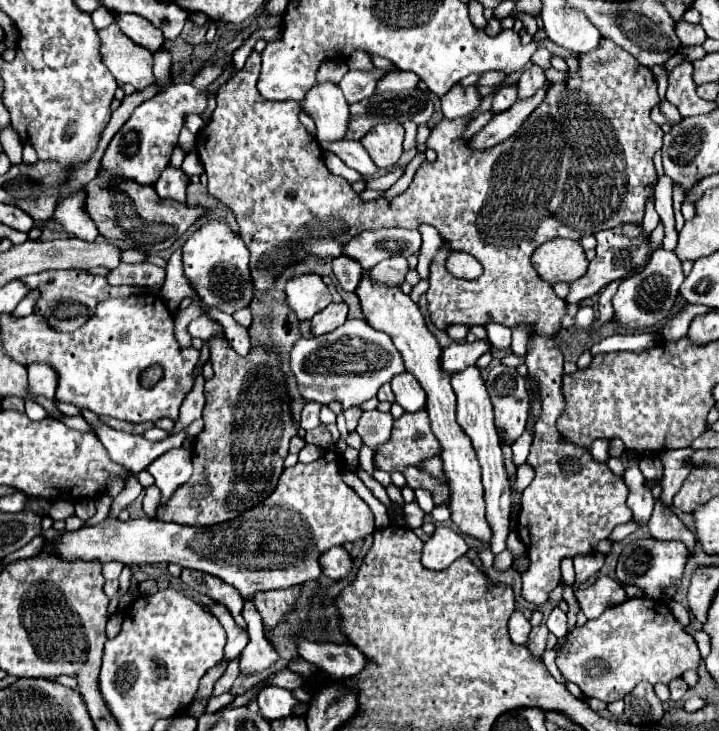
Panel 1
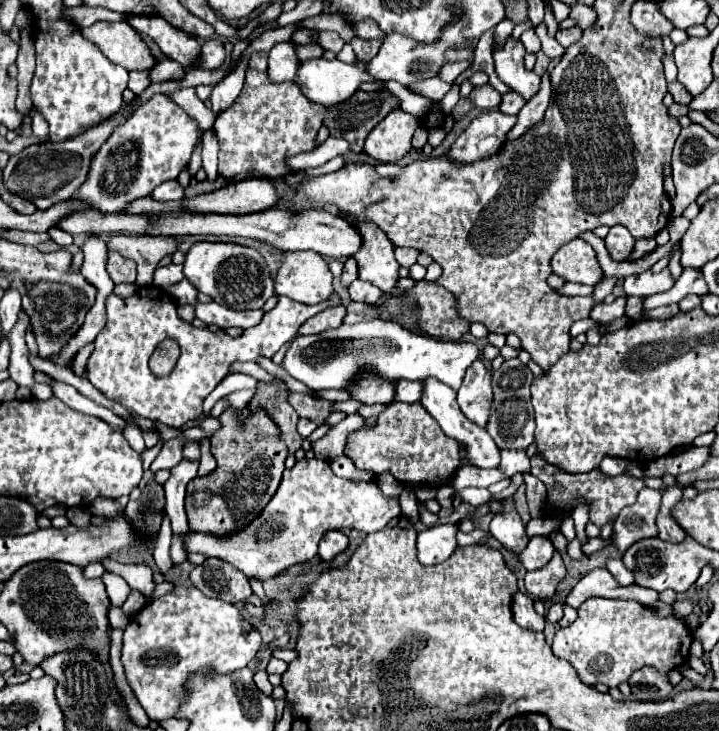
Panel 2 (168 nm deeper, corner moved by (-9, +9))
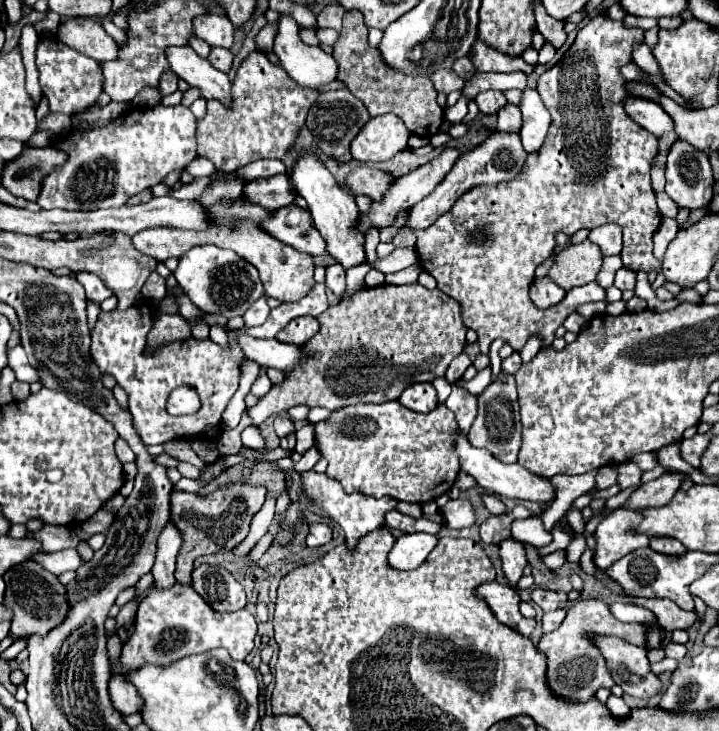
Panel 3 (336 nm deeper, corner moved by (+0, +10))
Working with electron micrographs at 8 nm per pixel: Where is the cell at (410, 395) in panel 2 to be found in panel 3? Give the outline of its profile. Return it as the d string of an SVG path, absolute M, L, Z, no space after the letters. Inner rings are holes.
M416 383L410 385L398 401L416 413L430 413L432 409L436 409L438 397L432 383Z

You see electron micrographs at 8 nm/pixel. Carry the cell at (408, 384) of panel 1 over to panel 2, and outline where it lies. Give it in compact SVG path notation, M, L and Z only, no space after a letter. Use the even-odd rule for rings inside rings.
M425 378L425 380L421 380L421 382L423 382L421 404L423 404L423 406L427 408L427 412L439 422L439 426L443 428L443 432L445 432L447 436L451 436L451 438L455 438L457 442L465 444L469 462L471 462L473 466L477 466L477 468L493 468L493 466L497 466L497 464L499 464L499 448L497 448L497 444L493 442L493 438L491 438L485 430L481 430L479 426L473 426L473 422L469 422L469 420L461 414L461 410L459 410L459 406L457 406L457 394L455 394L455 390L451 390L451 388L445 386L443 382L439 382L437 378Z

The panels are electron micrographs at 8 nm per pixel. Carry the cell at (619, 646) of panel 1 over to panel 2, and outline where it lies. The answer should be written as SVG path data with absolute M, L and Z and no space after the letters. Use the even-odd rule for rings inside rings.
M589 598L577 612L577 620L555 634L553 654L575 666L579 678L589 686L599 682L623 684L643 666L651 666L657 672L667 674L689 660L693 638L687 624L675 616L663 618L641 602L609 598Z

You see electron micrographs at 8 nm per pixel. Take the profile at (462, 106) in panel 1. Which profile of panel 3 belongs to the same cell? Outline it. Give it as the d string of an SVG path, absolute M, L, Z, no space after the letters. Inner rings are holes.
M484 91L484 93L478 93L474 101L476 101L476 105L480 107L480 111L484 115L494 115L494 113L498 113L508 103L502 91Z

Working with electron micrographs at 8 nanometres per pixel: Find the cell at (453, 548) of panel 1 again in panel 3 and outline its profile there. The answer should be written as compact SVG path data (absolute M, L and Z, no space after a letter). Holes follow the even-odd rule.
M428 533L400 535L388 553L388 565L400 571L416 569L420 563L424 563L424 559L436 547L436 543L438 543L438 537Z

